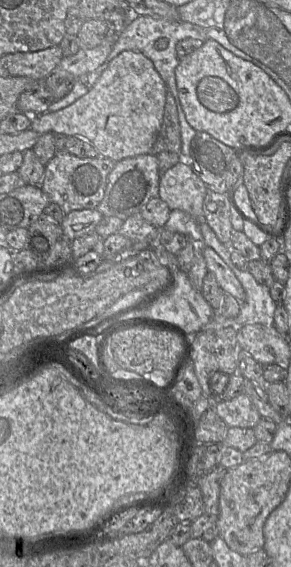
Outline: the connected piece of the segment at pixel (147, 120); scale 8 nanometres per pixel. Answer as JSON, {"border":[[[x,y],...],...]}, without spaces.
{"border":[[[123,51],[117,55],[88,92],[69,106],[54,112],[31,116],[31,129],[44,134],[52,132],[65,136],[78,136],[89,142],[99,155],[116,162],[125,158],[151,153],[164,117],[167,86],[153,62],[140,52]]]}

